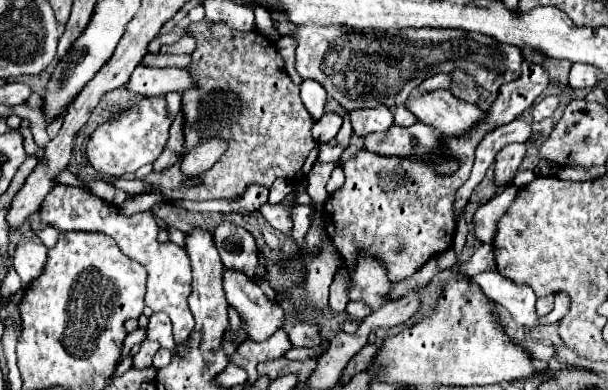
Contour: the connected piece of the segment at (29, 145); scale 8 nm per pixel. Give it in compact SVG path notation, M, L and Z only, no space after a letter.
M19 127L17 130L21 133L23 137L24 149L26 151L26 154L34 155L37 157L38 162L41 161L41 159L43 159L44 149L41 149L39 146L36 145L30 128Z

